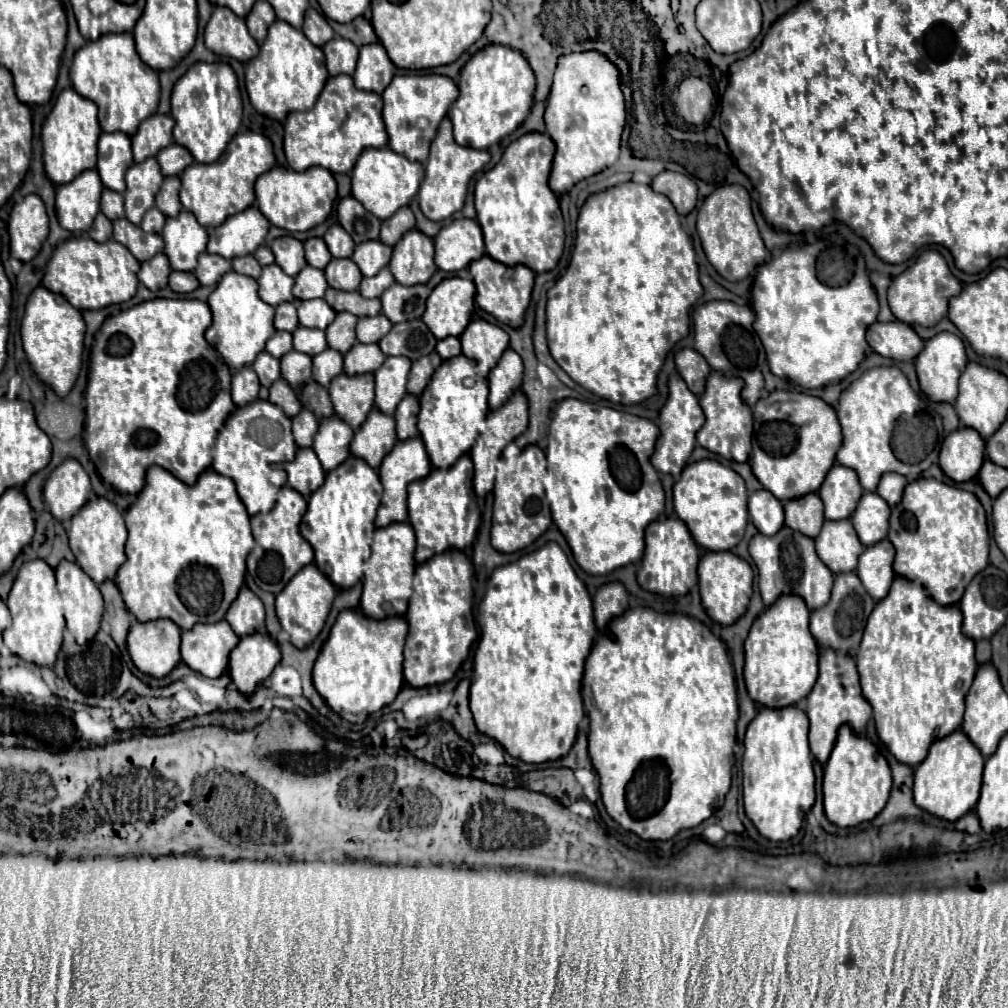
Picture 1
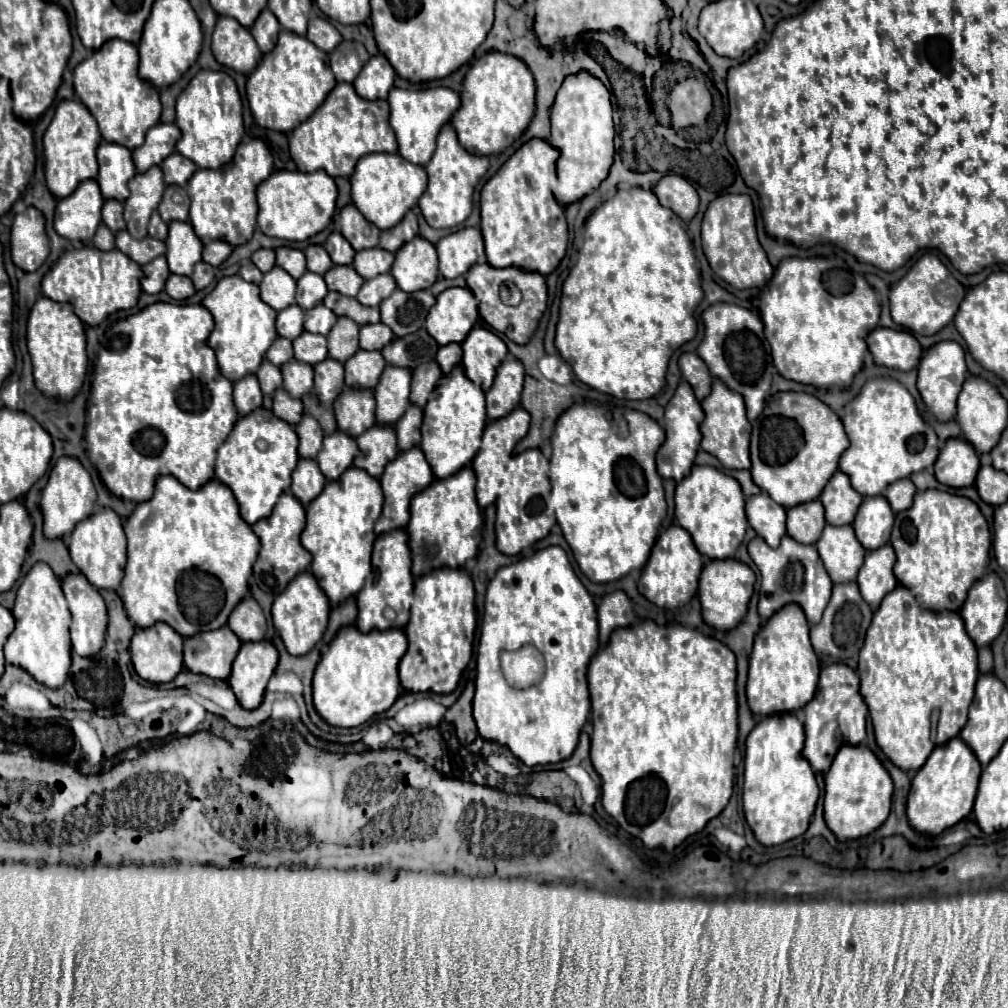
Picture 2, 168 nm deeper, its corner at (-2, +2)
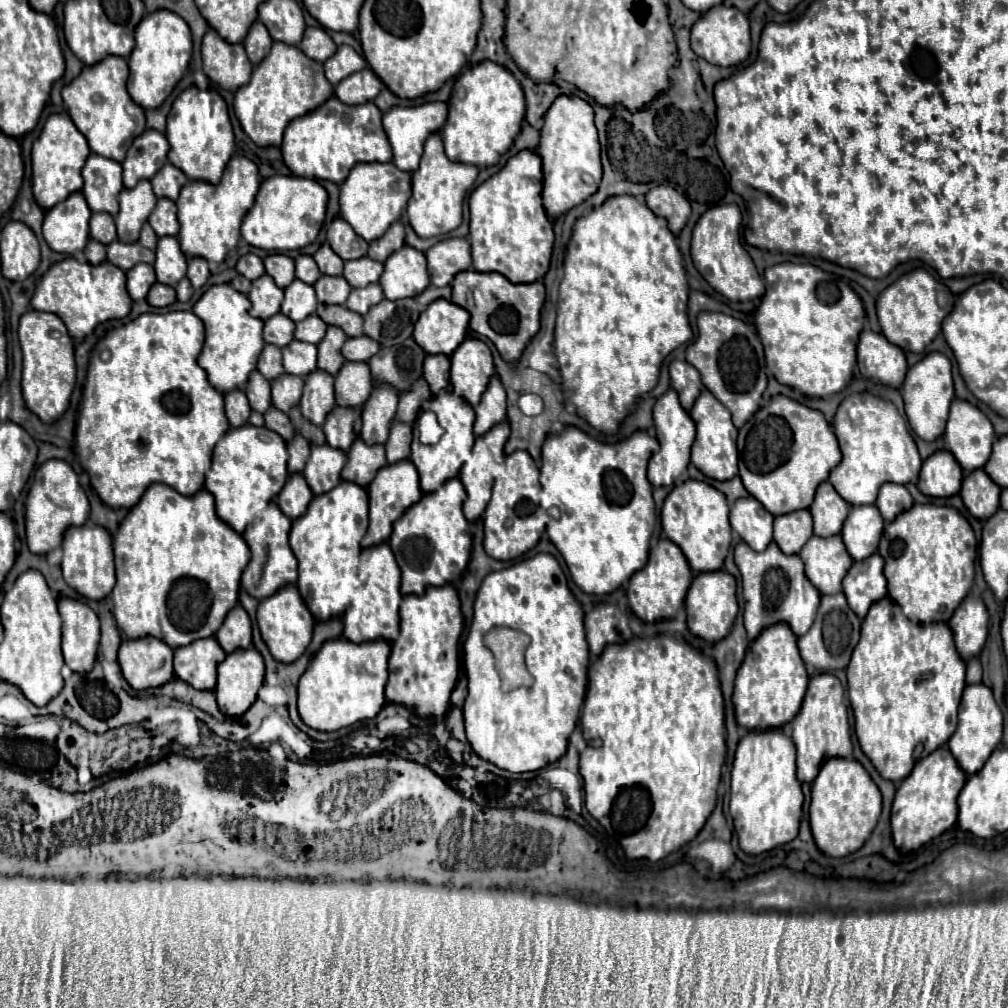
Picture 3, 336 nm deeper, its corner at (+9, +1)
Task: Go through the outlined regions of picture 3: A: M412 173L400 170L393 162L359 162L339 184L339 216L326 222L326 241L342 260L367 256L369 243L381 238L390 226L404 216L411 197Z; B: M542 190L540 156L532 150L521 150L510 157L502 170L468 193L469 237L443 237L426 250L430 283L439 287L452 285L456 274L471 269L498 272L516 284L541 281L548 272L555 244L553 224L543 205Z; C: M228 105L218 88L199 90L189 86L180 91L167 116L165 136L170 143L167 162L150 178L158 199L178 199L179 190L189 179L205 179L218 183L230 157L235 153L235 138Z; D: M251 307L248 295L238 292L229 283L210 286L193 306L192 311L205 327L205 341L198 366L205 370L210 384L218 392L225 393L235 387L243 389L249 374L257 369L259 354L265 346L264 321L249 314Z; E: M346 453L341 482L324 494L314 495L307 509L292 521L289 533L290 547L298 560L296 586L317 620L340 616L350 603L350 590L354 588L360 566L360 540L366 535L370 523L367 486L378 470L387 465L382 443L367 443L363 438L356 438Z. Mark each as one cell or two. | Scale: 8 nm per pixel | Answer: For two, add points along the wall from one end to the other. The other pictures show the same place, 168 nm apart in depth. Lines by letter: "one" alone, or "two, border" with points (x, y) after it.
A: two, border (339, 216), (354, 230), (368, 243)
B: two, border (468, 238), (470, 253), (473, 268)
C: two, border (167, 162), (173, 163), (188, 179)
D: one
E: two, border (341, 480), (353, 481), (366, 488)

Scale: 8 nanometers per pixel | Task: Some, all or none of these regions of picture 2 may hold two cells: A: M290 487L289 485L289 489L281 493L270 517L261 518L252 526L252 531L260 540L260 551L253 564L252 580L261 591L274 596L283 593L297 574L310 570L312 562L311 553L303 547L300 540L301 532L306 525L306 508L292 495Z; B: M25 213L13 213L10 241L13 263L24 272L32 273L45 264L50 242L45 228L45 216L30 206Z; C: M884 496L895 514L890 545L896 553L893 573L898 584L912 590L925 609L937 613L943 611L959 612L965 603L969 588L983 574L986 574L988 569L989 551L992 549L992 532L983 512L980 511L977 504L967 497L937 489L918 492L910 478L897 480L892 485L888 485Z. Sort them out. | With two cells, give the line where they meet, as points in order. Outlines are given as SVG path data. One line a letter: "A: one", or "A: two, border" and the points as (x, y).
A: one
B: one
C: two, border (917, 491), (914, 494), (912, 503), (904, 510), (895, 514)

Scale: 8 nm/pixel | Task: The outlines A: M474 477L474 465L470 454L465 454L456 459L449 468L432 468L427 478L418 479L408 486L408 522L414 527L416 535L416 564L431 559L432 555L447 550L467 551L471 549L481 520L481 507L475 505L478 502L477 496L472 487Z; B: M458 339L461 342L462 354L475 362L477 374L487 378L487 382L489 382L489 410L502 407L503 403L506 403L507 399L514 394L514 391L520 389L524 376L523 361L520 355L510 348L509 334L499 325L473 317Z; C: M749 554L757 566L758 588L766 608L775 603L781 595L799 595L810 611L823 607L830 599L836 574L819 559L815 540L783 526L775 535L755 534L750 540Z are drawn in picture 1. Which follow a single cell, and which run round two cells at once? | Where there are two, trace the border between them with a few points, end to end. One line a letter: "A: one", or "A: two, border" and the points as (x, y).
A: one
B: two, border (509, 348), (502, 353), (487, 374), (487, 377)
C: one

